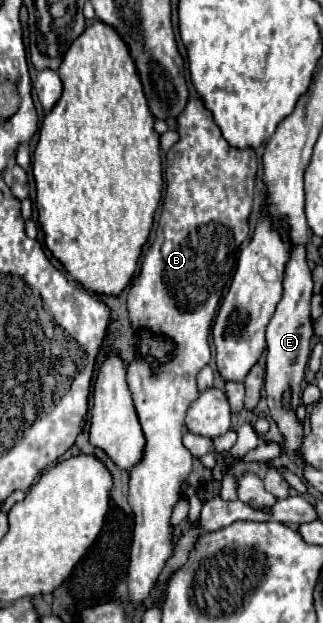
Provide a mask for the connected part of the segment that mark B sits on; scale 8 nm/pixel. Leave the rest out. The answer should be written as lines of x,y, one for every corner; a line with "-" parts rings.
189,99
177,123
179,123
181,139
179,143
173,145
173,149
167,151
167,161
165,161
167,189
165,189
155,241
147,249
147,255
141,263
139,279
133,281
127,293
127,309
129,309
129,321
133,331
135,333
149,331
151,335
167,337
173,341
171,361
159,363
157,359
143,355
141,351
135,351
135,359
127,365
127,383
133,393
135,411
139,415
139,423
145,435
143,457
135,467
129,469
129,495
127,495
127,501
133,509
133,519
135,519
129,571
127,571
127,589
129,589
131,603
135,607
141,607
149,599
167,559
173,555
175,531
171,525
171,513
181,499
181,485
183,481
187,481
191,473
191,461
193,461
193,455
181,443
185,411
189,403
193,403
193,399
197,399
199,395
195,377
197,377
197,371
205,367
211,359
211,349
209,349
211,323
213,323
219,299
223,297
223,289
233,275
239,247
249,237
249,213
253,207
253,189
255,189
255,175
257,175
255,151
251,147
247,149
231,147
221,135
221,129
215,125
213,115
203,105
203,101

